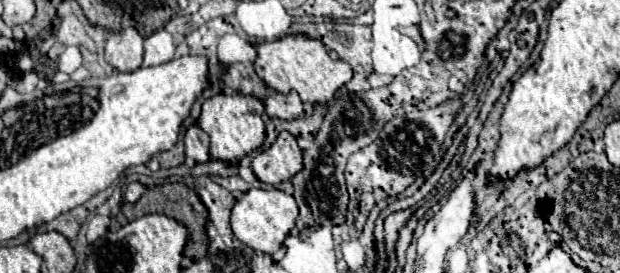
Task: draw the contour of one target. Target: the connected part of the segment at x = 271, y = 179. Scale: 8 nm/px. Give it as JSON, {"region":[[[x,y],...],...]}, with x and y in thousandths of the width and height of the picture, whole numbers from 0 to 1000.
{"region":[[[452,484],[445,520],[406,586],[410,637],[429,674],[471,659],[487,615],[487,549],[468,484]]]}

